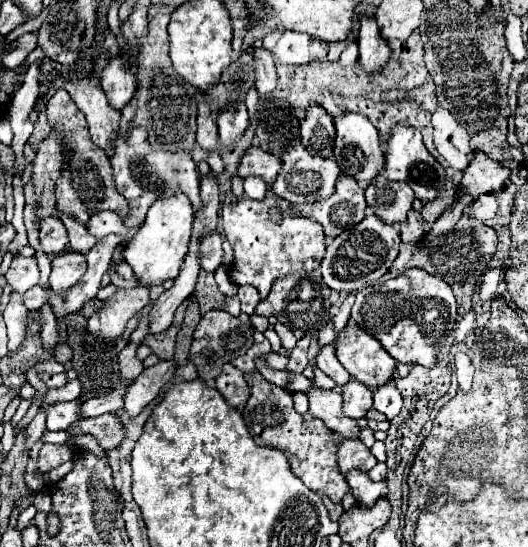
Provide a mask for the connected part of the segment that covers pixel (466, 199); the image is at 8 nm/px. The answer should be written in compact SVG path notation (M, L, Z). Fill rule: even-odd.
M477 150L471 164L463 170L463 180L459 184L457 200L449 208L463 212L463 208L469 206L479 194L499 192L507 178L509 178L509 168L501 166L499 162L493 162L485 152Z

